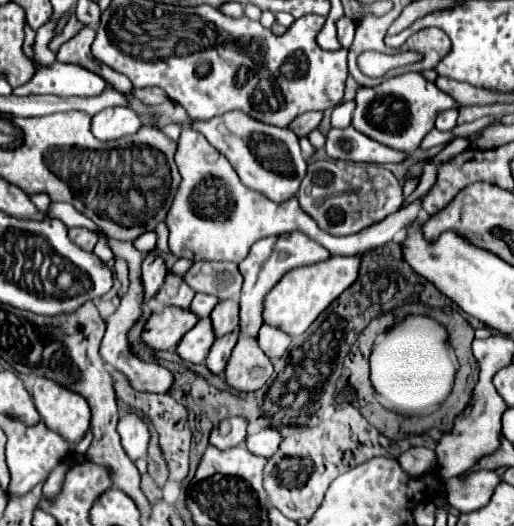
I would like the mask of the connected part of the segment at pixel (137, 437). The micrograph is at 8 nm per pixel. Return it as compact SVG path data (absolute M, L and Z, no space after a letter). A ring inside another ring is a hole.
M124 413L118 421L118 433L122 437L122 447L132 461L144 459L148 449L148 423L138 413Z

